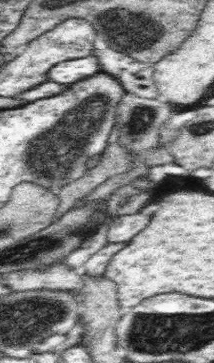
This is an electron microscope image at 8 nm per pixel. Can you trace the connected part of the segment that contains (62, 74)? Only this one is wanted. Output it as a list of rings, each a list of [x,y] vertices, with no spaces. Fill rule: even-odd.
[[[94,56],[81,57],[50,67],[44,75],[44,81],[64,87],[98,72],[100,72],[100,68]]]

